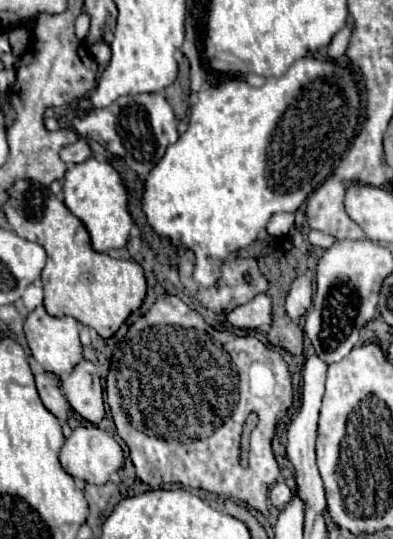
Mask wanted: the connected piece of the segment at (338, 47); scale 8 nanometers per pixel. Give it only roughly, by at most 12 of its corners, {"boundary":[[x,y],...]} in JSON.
{"boundary":[[354,22],[348,24],[332,38],[328,56],[342,60],[348,48]]}

